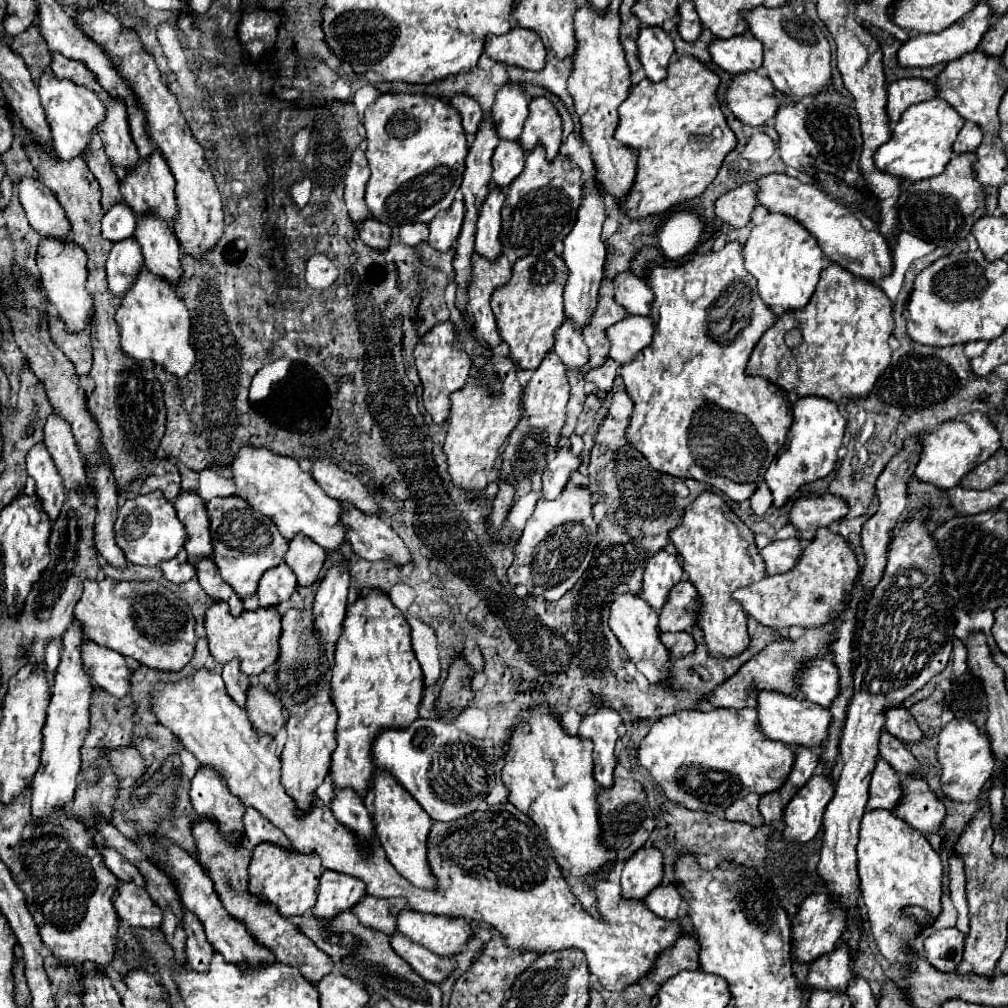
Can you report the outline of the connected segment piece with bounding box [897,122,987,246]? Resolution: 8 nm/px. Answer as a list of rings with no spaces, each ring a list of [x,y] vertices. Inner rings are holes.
[[[965,122],[955,146],[953,146],[953,152],[961,154],[961,156],[955,156],[943,174],[927,178],[927,180],[911,182],[901,192],[897,208],[899,208],[901,228],[905,232],[909,232],[915,238],[921,238],[925,242],[933,242],[937,246],[947,246],[949,242],[963,240],[971,232],[971,226],[981,216],[987,214],[985,212],[985,194],[983,194],[985,186],[981,186],[975,178],[977,156],[965,154],[965,152],[975,152],[979,148],[981,140],[983,140],[981,128],[973,122]],[[981,198],[983,198],[983,210],[981,210]]]

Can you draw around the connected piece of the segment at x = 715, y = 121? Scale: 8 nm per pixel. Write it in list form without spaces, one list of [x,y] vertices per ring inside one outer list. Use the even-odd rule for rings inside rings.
[[[681,56],[669,66],[669,76],[661,82],[649,82],[647,78],[631,86],[631,92],[623,106],[619,108],[619,126],[615,138],[623,144],[637,148],[637,178],[635,184],[621,202],[621,208],[631,218],[645,218],[649,214],[661,214],[673,208],[675,204],[699,196],[717,176],[725,156],[735,150],[737,136],[727,126],[727,120],[721,112],[721,102],[717,98],[717,88],[721,78],[701,64],[693,56]]]

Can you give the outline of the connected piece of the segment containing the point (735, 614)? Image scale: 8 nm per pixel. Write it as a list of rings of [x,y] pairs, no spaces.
[[[705,492],[701,494],[693,504],[687,506],[681,526],[677,526],[671,532],[671,542],[677,548],[677,554],[683,562],[683,570],[687,572],[687,578],[693,582],[693,586],[699,592],[699,626],[703,628],[705,642],[709,648],[709,654],[713,658],[735,658],[749,646],[749,634],[747,634],[747,616],[741,610],[741,606],[733,600],[733,592],[737,588],[749,586],[765,576],[765,562],[755,546],[755,534],[739,520],[739,516],[715,494]]]

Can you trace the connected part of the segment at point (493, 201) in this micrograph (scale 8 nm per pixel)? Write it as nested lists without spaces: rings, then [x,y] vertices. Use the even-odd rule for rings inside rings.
[[[491,186],[487,200],[481,206],[481,214],[477,220],[477,238],[475,238],[475,252],[491,262],[501,256],[501,206],[505,202],[505,194]]]

